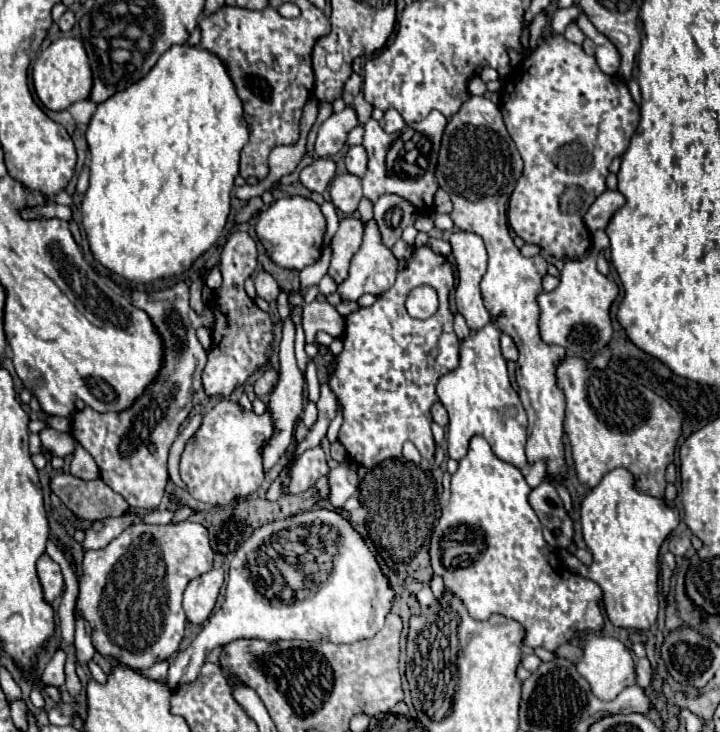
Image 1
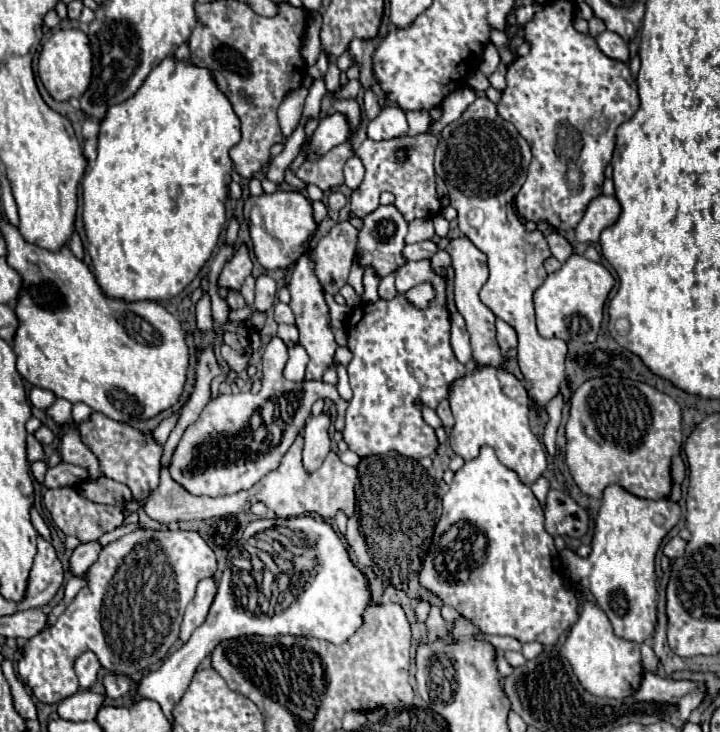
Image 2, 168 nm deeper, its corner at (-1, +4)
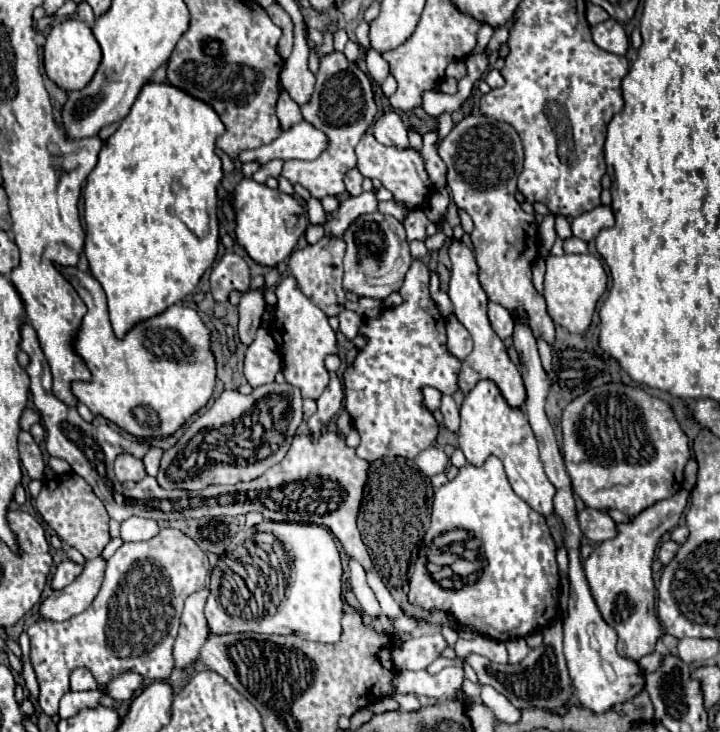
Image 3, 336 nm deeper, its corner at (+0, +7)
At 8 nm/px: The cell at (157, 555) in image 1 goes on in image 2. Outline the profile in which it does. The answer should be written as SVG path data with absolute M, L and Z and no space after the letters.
M139 528L127 536L121 536L115 542L109 542L101 550L99 558L85 572L87 586L79 590L75 600L65 608L65 612L49 630L33 636L25 644L25 656L19 662L19 670L17 670L21 680L33 690L37 700L45 704L55 704L77 692L73 662L85 650L95 652L101 666L109 672L127 674L127 676L145 672L151 664L163 660L169 654L169 648L179 638L179 624L185 606L195 596L197 582L207 576L213 576L215 570L217 570L215 554L195 530Z

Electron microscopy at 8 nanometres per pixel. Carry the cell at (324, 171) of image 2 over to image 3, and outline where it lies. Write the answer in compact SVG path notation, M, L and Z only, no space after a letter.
M332 51L330 55L322 57L320 69L316 73L314 93L308 103L300 105L300 109L302 109L304 121L320 129L322 133L326 133L328 147L320 153L316 161L310 161L310 163L284 161L280 177L288 179L292 185L300 183L316 199L324 199L328 195L332 197L342 195L346 191L342 179L350 169L356 167L354 147L358 145L360 137L374 125L374 117L378 113L378 107L374 101L372 79L360 69L358 63L348 61L344 53Z

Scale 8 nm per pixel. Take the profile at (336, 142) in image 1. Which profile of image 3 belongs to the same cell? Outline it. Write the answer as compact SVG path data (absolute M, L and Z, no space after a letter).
M306 121L292 125L290 129L282 131L280 137L276 137L272 143L262 145L252 151L242 151L238 155L238 161L256 161L256 163L268 163L272 159L302 159L302 161L312 161L316 159L322 151L328 139L324 133L318 129L312 129Z

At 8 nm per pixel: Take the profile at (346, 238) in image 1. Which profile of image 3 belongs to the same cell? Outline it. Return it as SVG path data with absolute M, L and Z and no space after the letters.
M322 237L316 245L296 249L288 259L288 269L290 275L296 279L298 289L328 317L340 315L346 303L346 291L342 289L342 269L340 269L342 257L344 257L344 241L334 237Z

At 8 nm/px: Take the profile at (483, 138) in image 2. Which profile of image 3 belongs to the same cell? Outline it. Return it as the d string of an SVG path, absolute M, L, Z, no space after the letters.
M468 115L448 133L448 137L442 139L440 157L448 165L448 185L452 189L454 203L460 209L464 209L474 221L474 231L470 237L476 247L476 261L480 267L480 283L482 283L486 295L492 301L504 305L512 313L516 309L524 309L528 313L528 325L532 325L532 331L536 333L536 337L544 337L552 345L554 323L546 311L544 297L538 295L532 285L532 269L530 269L532 261L538 257L538 223L536 223L534 215L528 215L514 197L516 179L520 175L522 161L524 161L518 133L508 123Z

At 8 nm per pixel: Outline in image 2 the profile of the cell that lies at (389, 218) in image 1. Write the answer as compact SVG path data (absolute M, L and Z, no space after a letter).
M395 204L379 206L371 214L367 214L363 218L363 228L359 230L359 246L357 246L357 252L361 252L361 264L373 266L379 276L387 276L389 272L397 270L405 262L401 256L401 250L405 246L405 234L407 234L407 222Z

